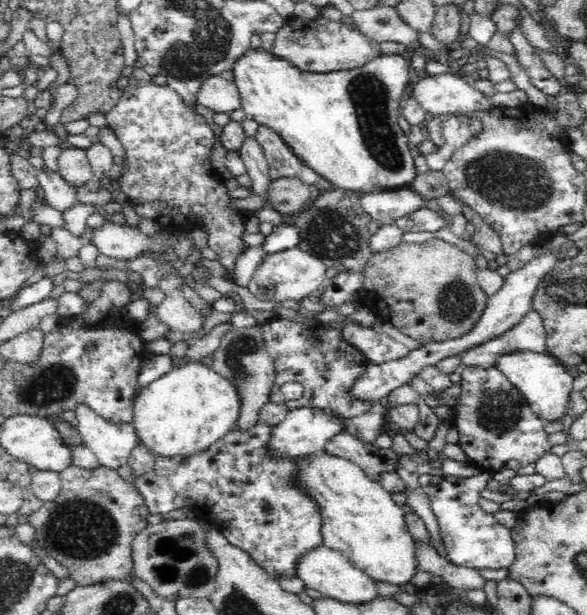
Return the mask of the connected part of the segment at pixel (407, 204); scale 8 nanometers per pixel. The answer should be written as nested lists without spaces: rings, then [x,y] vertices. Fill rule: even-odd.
[[[405,186],[396,190],[385,190],[364,194],[360,198],[362,208],[380,221],[381,225],[395,224],[405,214],[425,207],[425,197]]]

